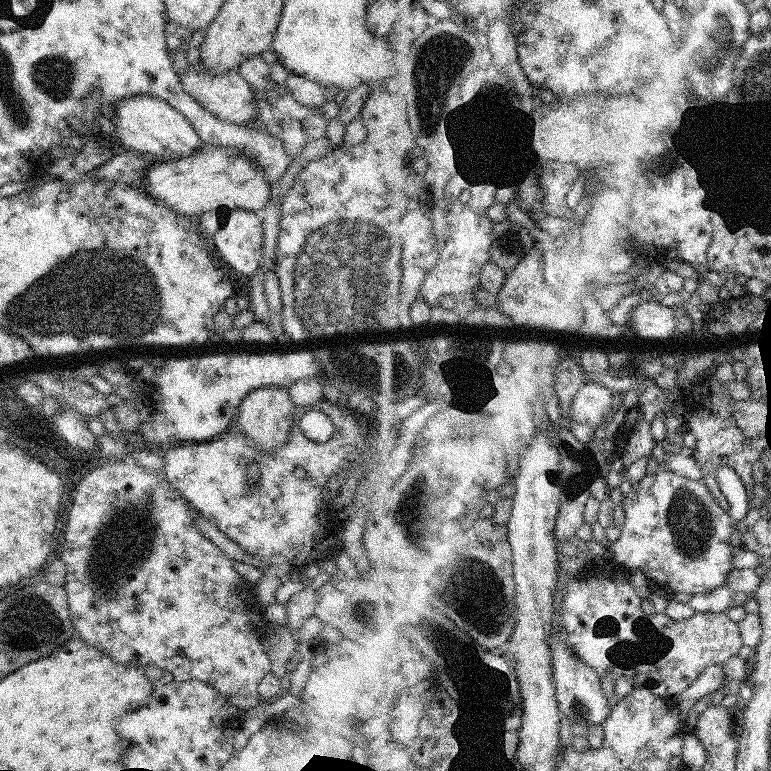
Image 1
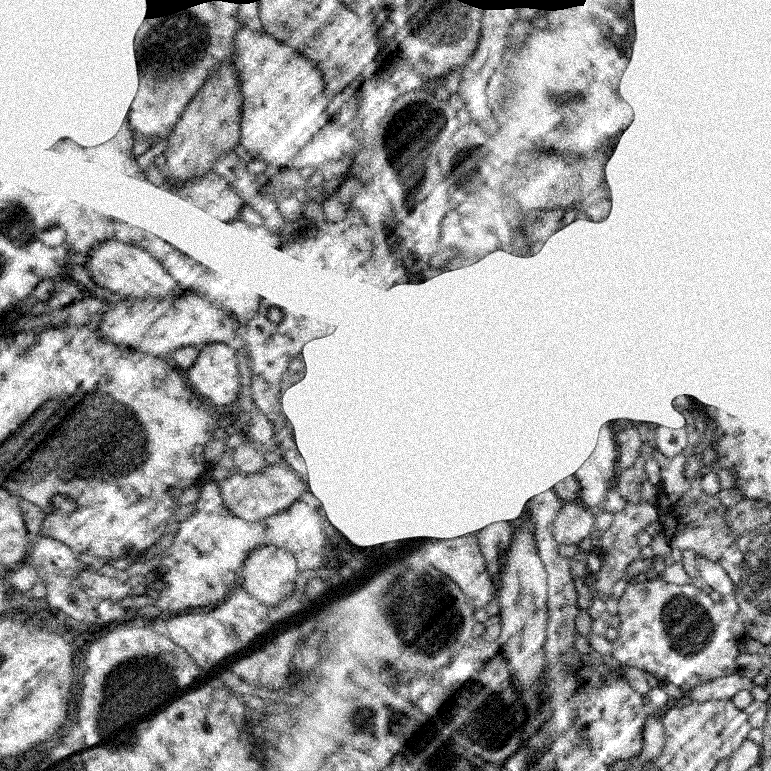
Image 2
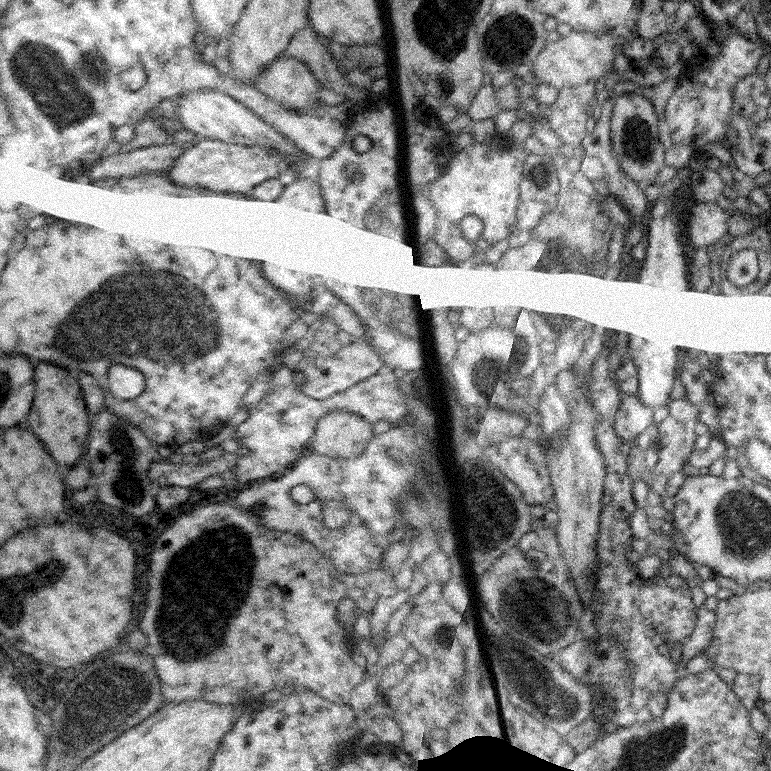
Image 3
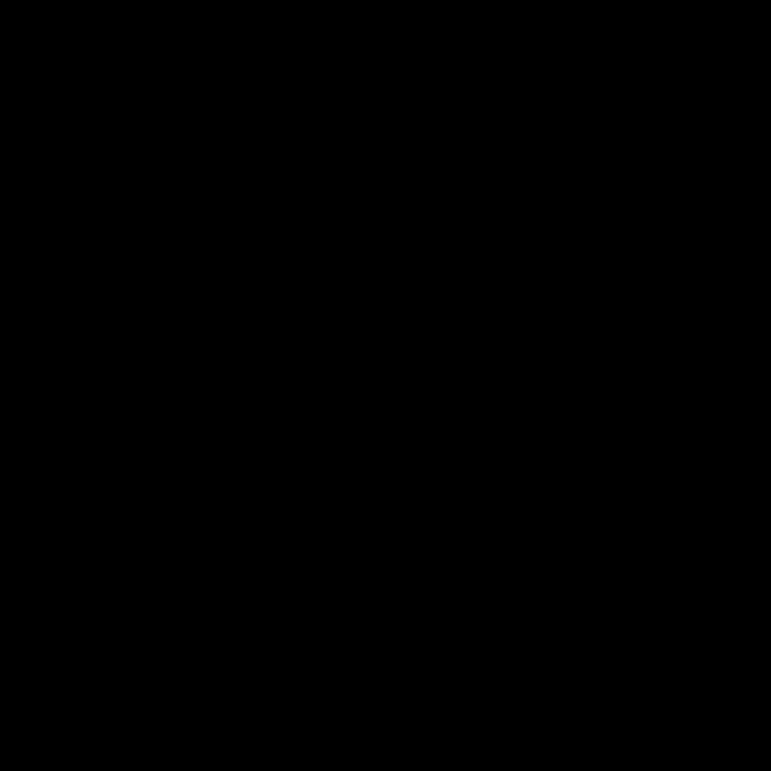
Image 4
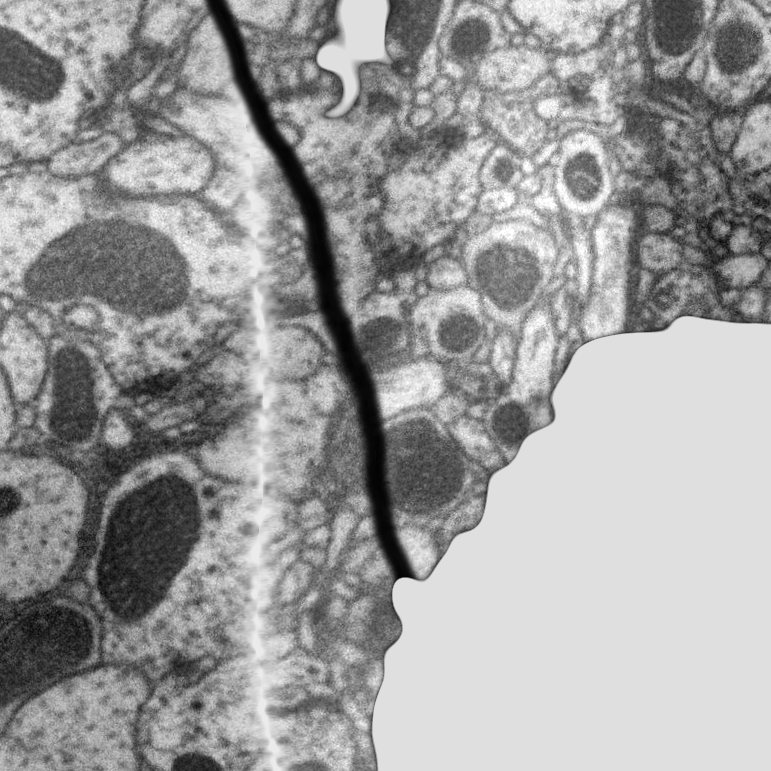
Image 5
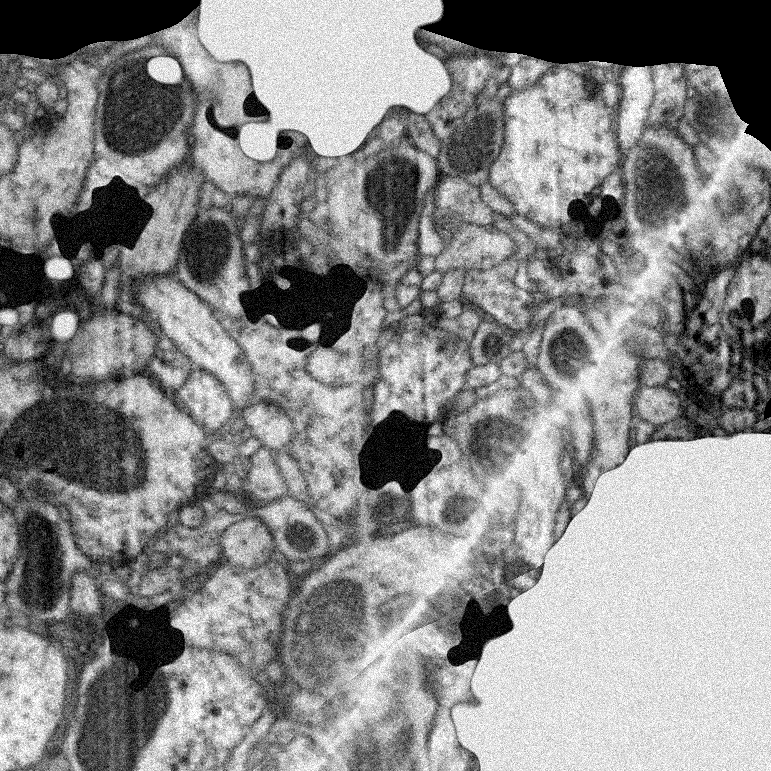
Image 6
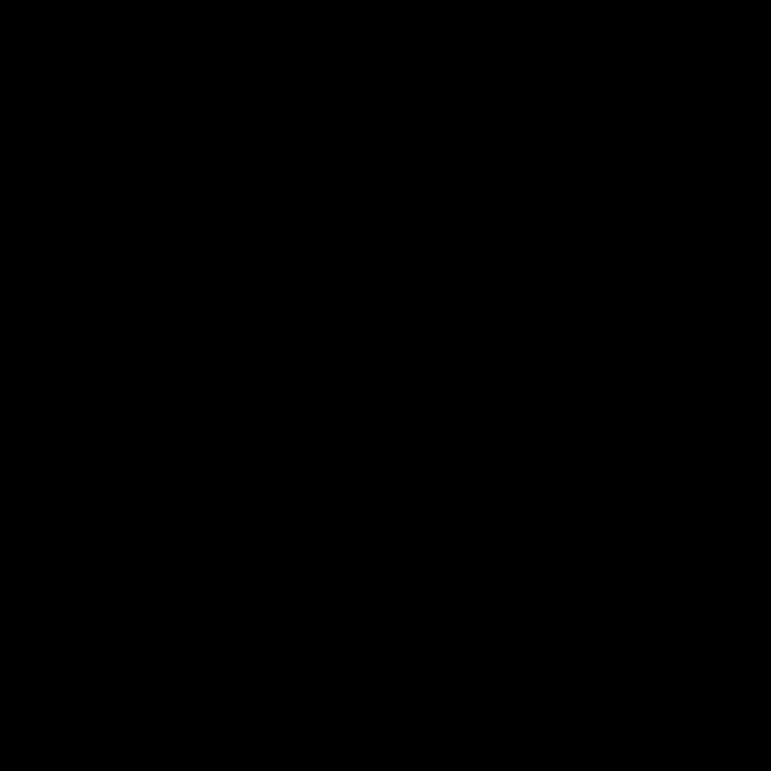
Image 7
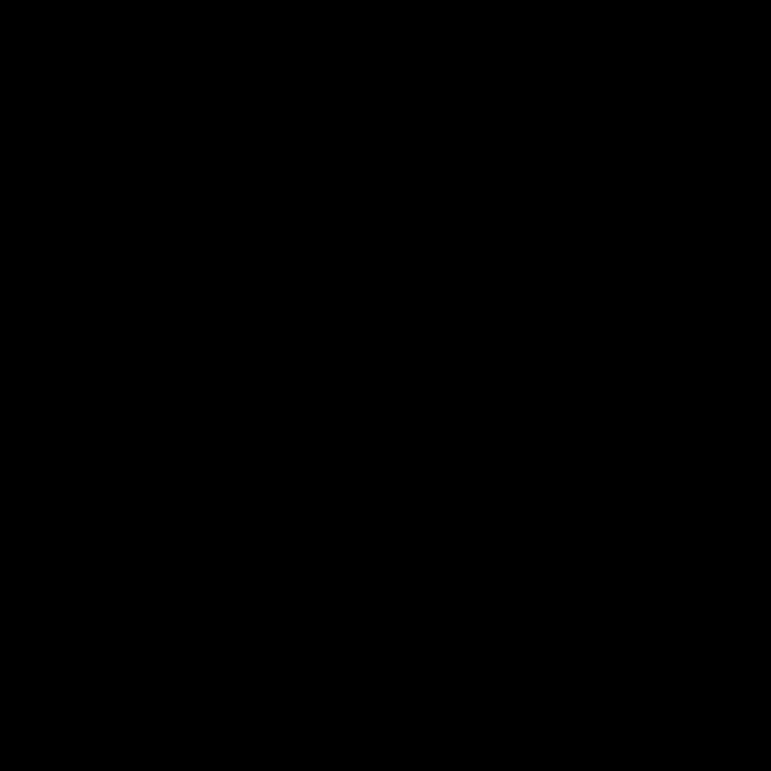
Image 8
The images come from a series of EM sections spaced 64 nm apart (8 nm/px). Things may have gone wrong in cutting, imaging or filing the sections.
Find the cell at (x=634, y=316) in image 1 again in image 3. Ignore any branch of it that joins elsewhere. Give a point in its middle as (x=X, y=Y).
(x=709, y=224)

